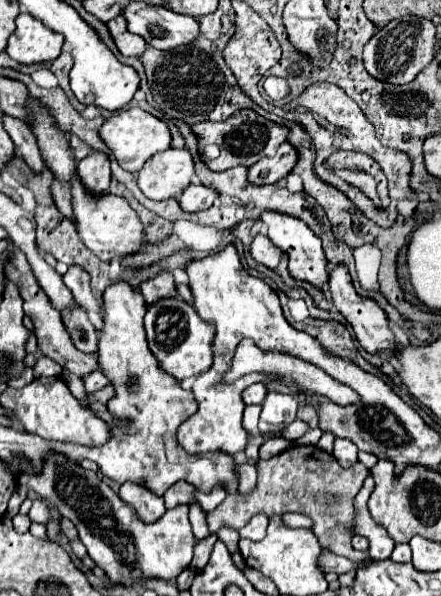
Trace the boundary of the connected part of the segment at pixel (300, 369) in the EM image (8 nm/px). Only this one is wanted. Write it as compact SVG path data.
M243 339L243 341L237 345L237 349L235 349L235 355L233 355L233 359L231 359L231 369L227 369L227 371L221 375L221 381L233 383L233 381L237 381L239 377L243 377L243 375L247 375L247 373L269 373L269 375L277 375L277 377L281 377L281 379L285 379L285 381L289 381L289 383L299 385L301 389L305 389L305 391L309 391L309 393L317 393L317 395L321 395L321 397L327 397L329 401L333 401L333 403L337 403L337 405L341 405L341 407L347 407L347 405L353 405L353 403L359 401L359 395L357 395L353 389L349 389L349 385L339 383L337 379L333 379L331 375L327 375L327 373L325 373L323 369L319 369L317 365L313 365L313 363L309 363L309 361L303 361L303 359L299 359L299 357L293 357L293 355L289 355L289 353L263 351L263 349L259 349L253 341Z

